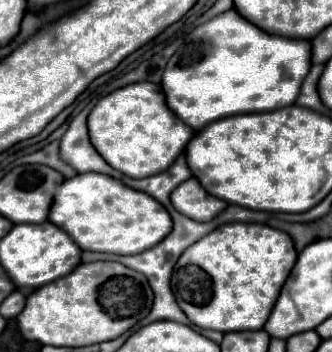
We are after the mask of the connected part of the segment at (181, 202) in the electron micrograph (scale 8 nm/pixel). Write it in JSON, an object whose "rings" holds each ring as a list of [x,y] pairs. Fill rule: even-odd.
{"rings":[[[190,178],[182,182],[170,196],[172,206],[180,210],[180,214],[196,220],[196,222],[210,222],[214,216],[218,216],[228,204],[224,200],[212,198],[198,182],[196,178]]]}

